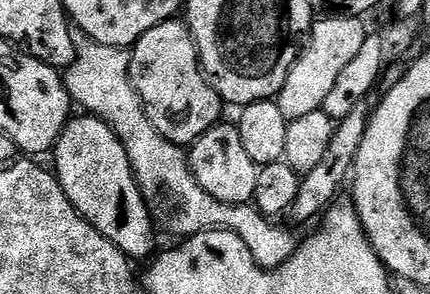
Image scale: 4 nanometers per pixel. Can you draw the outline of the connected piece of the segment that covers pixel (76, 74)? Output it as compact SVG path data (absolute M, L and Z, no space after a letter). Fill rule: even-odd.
M74 29L71 33L71 41L75 41L75 49L77 50L77 56L75 57L75 61L71 66L64 68L63 78L65 80L65 88L67 89L67 93L69 94L70 100L74 104L77 103L81 106L80 110L82 112L94 115L97 119L102 119L103 122L108 125L116 133L119 137L119 141L123 145L123 149L127 149L127 161L131 161L131 169L133 170L133 176L137 178L137 183L141 187L141 193L145 196L146 200L154 201L153 199L161 199L164 195L170 195L171 198L174 199L173 207L169 203L161 203L158 207L154 206L152 208L151 214L156 220L158 224L161 223L166 227L167 230L170 231L173 235L181 235L177 237L188 237L190 235L197 235L201 231L230 231L231 233L235 233L241 238L243 241L243 245L247 245L247 249L251 249L251 257L253 258L253 262L257 264L258 267L263 268L265 271L274 271L276 267L279 267L286 263L289 258L296 253L298 240L296 238L293 239L293 235L288 231L285 227L276 227L276 222L270 221L266 216L262 215L260 211L257 210L256 206L246 205L244 203L220 203L219 201L215 201L211 198L207 193L203 193L203 189L199 189L199 185L195 181L195 177L191 173L191 169L189 168L189 156L186 154L182 148L175 146L171 141L167 141L167 137L163 137L159 133L159 129L155 129L155 125L151 125L151 121L147 116L145 116L145 110L143 109L143 105L141 104L141 99L137 96L137 90L133 87L133 82L131 81L131 77L129 76L129 57L130 52L126 50L124 47L112 47L111 45L103 45L102 43L97 43L90 35L85 35L83 32Z

